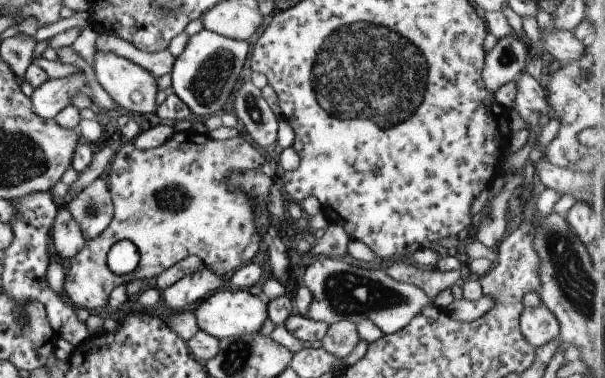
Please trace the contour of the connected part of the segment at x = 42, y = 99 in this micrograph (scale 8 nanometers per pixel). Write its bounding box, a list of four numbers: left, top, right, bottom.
[30,71,90,119]

